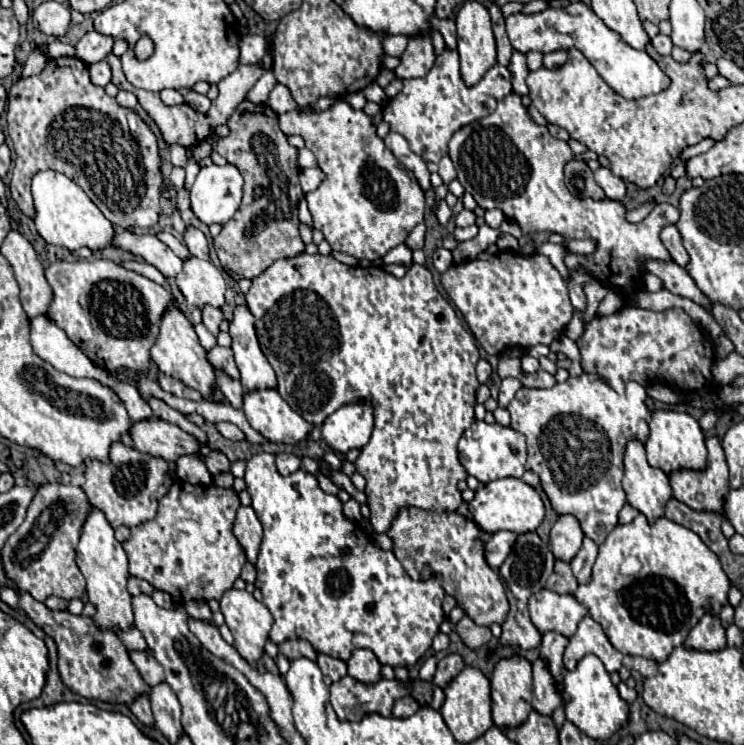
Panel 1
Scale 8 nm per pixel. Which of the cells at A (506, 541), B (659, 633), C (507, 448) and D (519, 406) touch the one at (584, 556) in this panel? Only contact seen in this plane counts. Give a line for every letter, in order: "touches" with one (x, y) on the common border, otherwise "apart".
A: apart
B: touches (592, 567)
C: apart
D: touches (591, 539)

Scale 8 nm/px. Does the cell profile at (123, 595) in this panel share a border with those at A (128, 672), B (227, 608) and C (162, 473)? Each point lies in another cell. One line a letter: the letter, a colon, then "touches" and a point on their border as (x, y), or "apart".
A: touches (101, 626)
B: apart
C: touches (104, 514)

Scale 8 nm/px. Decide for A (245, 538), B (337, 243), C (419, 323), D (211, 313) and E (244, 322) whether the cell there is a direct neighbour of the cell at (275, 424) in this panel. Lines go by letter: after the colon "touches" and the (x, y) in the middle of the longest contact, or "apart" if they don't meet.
A: apart
B: apart
C: touches (292, 408)
D: apart
E: touches (260, 388)

